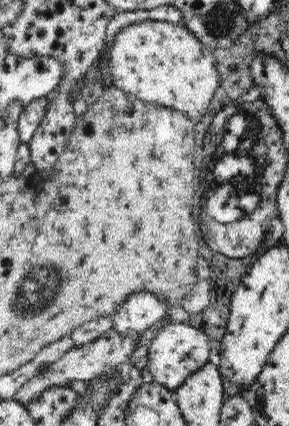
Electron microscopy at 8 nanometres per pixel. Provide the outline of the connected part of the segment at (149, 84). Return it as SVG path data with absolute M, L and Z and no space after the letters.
M143 21L123 27L110 48L112 84L139 100L179 111L193 124L208 112L220 85L214 51L204 47L189 29L167 21Z

